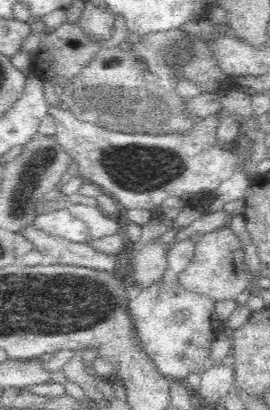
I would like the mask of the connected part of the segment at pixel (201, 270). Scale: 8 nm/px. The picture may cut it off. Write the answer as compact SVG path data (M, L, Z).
M222 226L220 230L214 230L212 234L204 236L196 246L192 262L178 274L178 284L186 288L188 292L210 296L216 302L218 300L236 300L236 296L254 280L244 266L244 250L230 226Z

